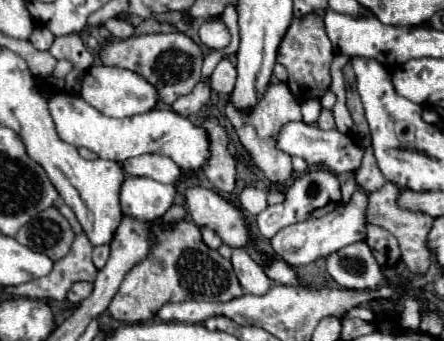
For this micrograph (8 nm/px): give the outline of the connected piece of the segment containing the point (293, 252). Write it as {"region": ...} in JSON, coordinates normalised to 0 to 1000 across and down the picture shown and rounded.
{"region":[[[804,551],[782,598],[764,598],[745,628],[732,628],[727,639],[705,639],[691,651],[673,651],[660,663],[646,663],[628,674],[615,698],[615,733],[655,780],[669,774],[696,774],[714,757],[736,757],[755,733],[786,721],[795,710],[822,704],[827,692],[827,563]]]}

